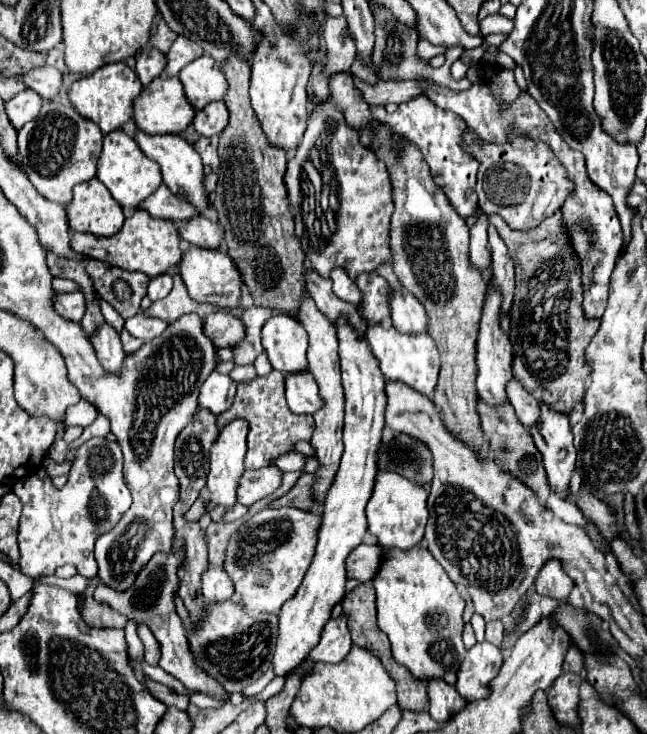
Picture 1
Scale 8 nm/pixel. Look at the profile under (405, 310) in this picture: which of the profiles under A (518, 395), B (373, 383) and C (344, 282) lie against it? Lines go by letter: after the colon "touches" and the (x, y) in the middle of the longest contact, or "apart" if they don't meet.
A: apart
B: apart
C: apart

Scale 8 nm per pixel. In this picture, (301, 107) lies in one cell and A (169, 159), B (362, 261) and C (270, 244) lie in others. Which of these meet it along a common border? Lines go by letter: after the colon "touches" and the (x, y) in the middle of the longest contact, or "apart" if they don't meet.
A: apart
B: touches (305, 130)
C: touches (258, 119)

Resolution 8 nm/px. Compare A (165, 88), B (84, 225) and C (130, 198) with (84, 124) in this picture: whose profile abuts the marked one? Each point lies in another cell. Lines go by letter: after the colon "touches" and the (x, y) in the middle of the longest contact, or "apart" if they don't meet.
A: apart
B: touches (73, 188)
C: touches (99, 155)

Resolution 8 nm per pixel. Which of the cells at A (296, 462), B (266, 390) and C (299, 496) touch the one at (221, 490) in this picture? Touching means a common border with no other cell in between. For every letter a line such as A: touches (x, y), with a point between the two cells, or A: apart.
A: apart
B: touches (246, 436)
C: apart

